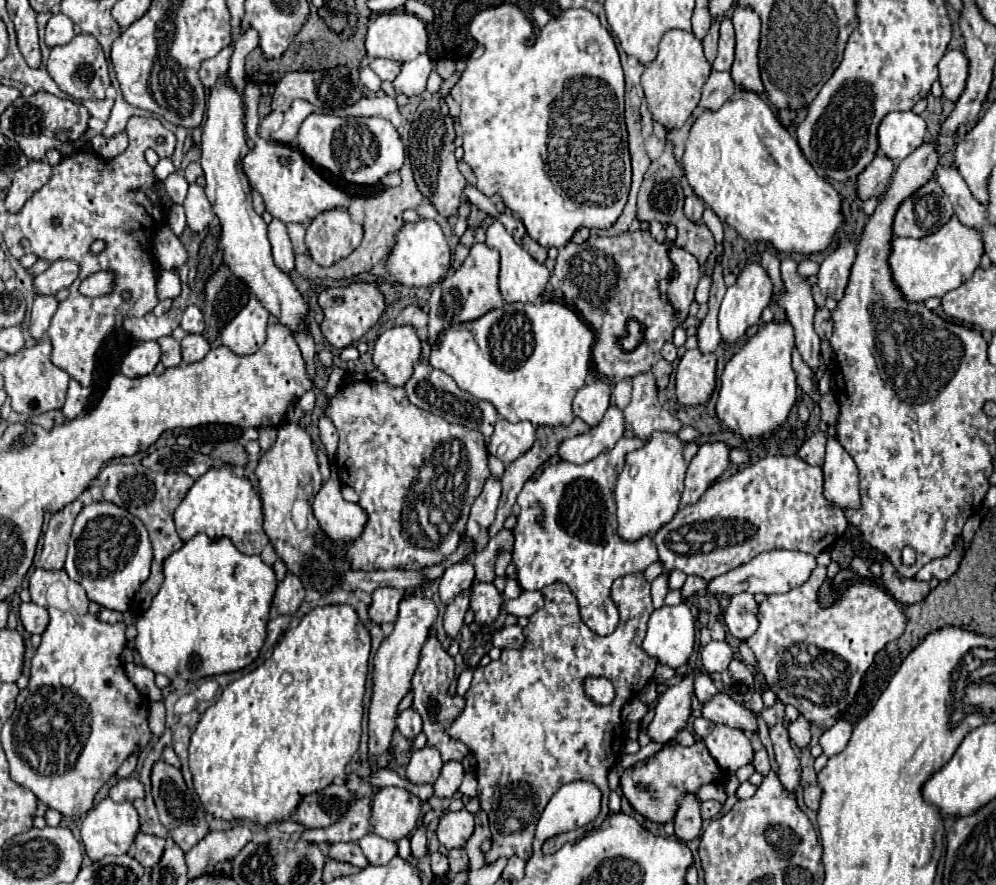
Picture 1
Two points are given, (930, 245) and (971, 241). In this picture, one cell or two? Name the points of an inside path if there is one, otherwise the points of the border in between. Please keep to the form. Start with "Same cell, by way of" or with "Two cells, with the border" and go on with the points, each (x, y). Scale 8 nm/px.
Same cell, by way of (948, 236)

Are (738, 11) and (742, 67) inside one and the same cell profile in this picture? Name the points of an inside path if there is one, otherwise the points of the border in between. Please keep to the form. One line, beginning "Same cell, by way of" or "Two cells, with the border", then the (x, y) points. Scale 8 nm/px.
Same cell, by way of (747, 24), (748, 63)

